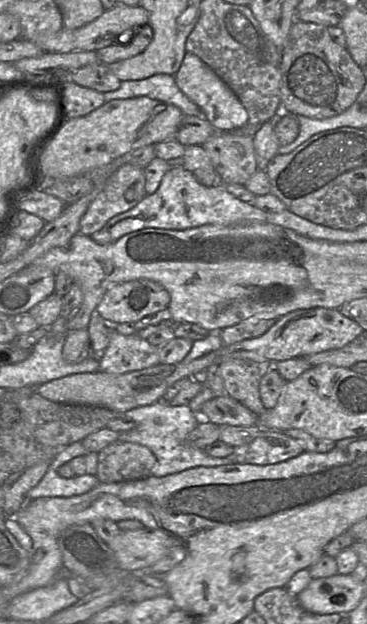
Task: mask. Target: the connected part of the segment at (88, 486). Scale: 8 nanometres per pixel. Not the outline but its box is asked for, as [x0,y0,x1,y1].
[27,462,100,498]

